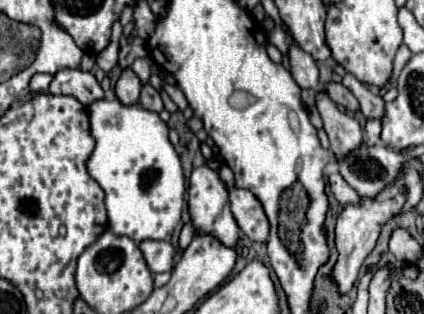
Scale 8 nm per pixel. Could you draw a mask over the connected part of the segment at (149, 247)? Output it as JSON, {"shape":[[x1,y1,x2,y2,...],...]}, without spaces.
{"shape":[[145,240,139,244,147,266,153,274,159,272,171,272,173,268,173,256,175,256,175,246,169,240]]}

